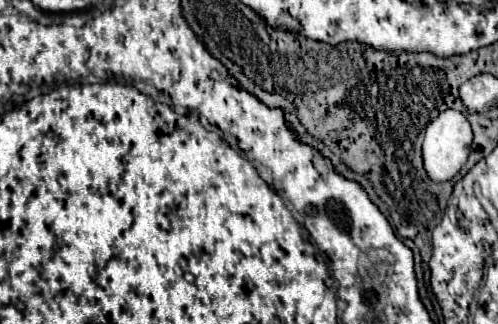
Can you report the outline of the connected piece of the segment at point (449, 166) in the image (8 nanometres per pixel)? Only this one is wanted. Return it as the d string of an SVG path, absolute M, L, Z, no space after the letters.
M448 108L448 110L440 112L440 116L436 120L432 120L432 124L428 124L426 138L424 138L424 144L422 144L422 156L424 156L426 174L432 180L438 180L438 182L452 180L468 160L472 138L474 136L472 136L470 122L460 110Z

